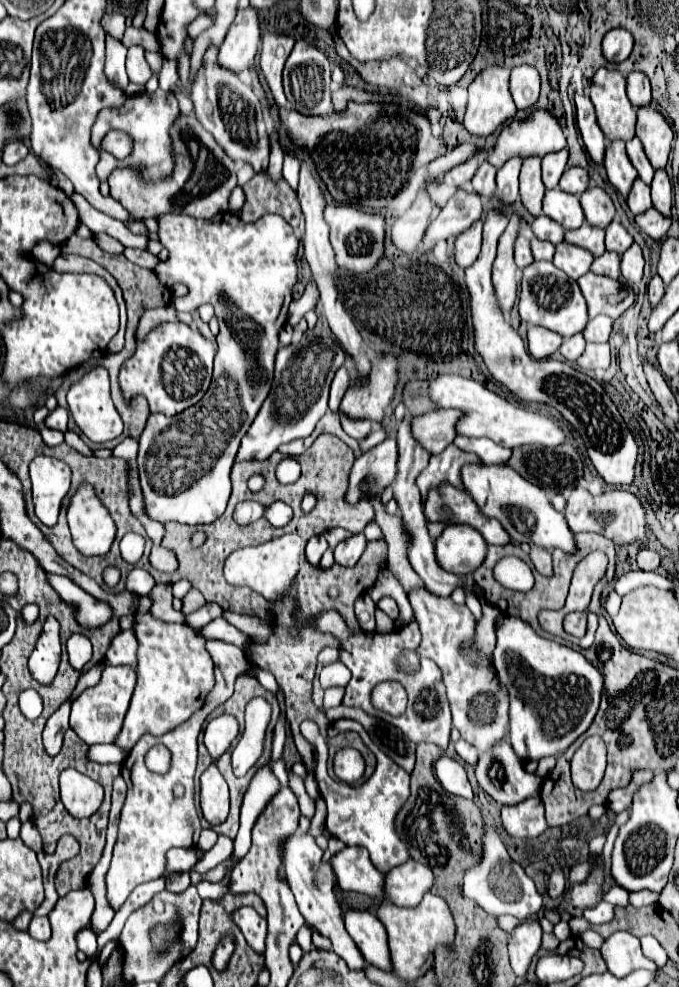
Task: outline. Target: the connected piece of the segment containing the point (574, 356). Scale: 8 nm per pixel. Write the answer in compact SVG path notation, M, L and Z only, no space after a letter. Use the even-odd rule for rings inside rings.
M581 333L565 339L565 343L561 345L561 355L567 359L567 361L577 361L581 357L581 353L585 351L585 339Z

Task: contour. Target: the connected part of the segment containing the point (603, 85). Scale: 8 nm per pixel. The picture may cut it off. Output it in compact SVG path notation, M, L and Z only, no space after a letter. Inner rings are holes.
M597 69L591 79L591 101L607 141L627 141L635 135L635 109L625 93L625 77L615 69Z

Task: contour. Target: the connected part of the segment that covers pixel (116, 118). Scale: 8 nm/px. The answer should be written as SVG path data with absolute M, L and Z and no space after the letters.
M157 89L153 95L149 93L141 93L137 97L129 97L127 103L121 109L103 109L93 125L93 145L101 145L103 137L111 131L111 129L119 129L123 133L127 133L133 139L133 151L129 157L125 157L123 161L119 161L117 157L113 157L107 151L101 151L101 159L97 165L97 175L101 181L107 181L109 173L117 167L145 167L145 175L149 179L161 179L167 177L167 173L173 169L173 161L171 161L171 141L169 141L169 125L177 119L179 107L177 107L177 99L175 95L163 93L161 89Z

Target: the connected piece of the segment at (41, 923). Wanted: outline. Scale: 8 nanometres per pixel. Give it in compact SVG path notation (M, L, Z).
M33 917L29 925L29 935L37 941L47 941L51 937L51 927L47 917Z

